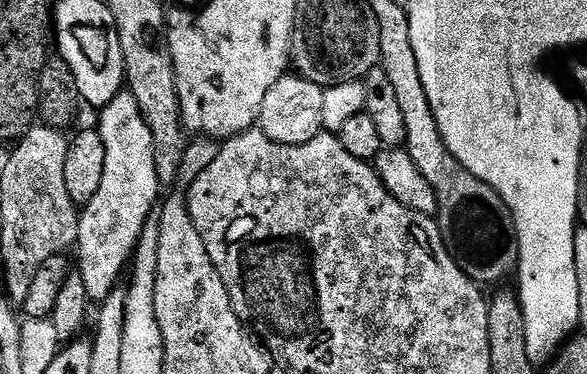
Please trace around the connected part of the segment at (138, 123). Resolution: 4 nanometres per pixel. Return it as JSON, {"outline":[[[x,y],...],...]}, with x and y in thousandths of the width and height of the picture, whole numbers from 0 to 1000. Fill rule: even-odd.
{"outline":[[[206,241],[167,307],[165,348],[179,388],[179,463],[172,463],[172,497],[165,516],[158,516],[155,535],[140,556],[131,652],[131,733],[145,751],[148,797],[155,805],[172,805],[186,781],[198,775],[201,757],[196,754],[210,711],[213,725],[225,701],[230,660],[244,631],[244,604],[259,583],[274,532],[271,447],[264,439],[267,374],[221,241]]]}

